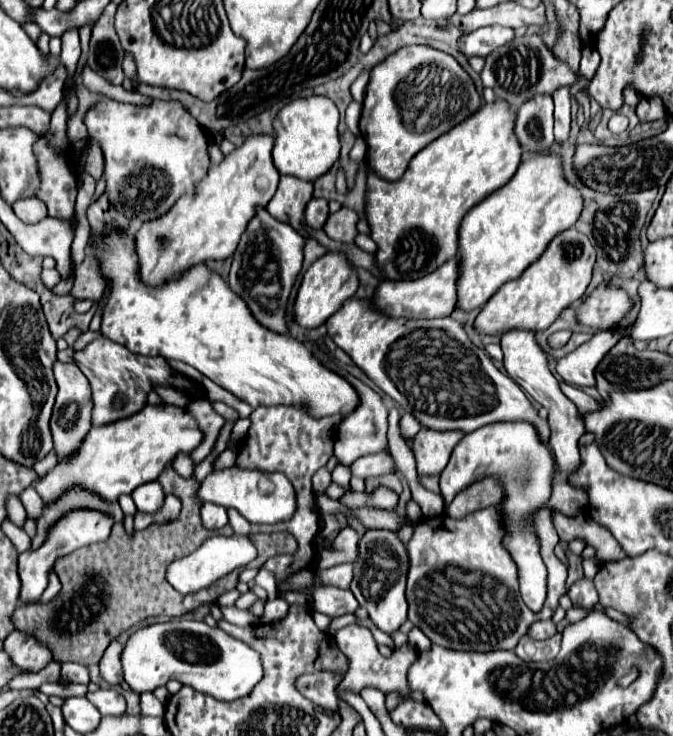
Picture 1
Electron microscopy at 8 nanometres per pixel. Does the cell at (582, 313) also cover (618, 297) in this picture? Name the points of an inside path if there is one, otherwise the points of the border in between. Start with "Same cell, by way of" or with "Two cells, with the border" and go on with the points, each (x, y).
Same cell, by way of (603, 323)

